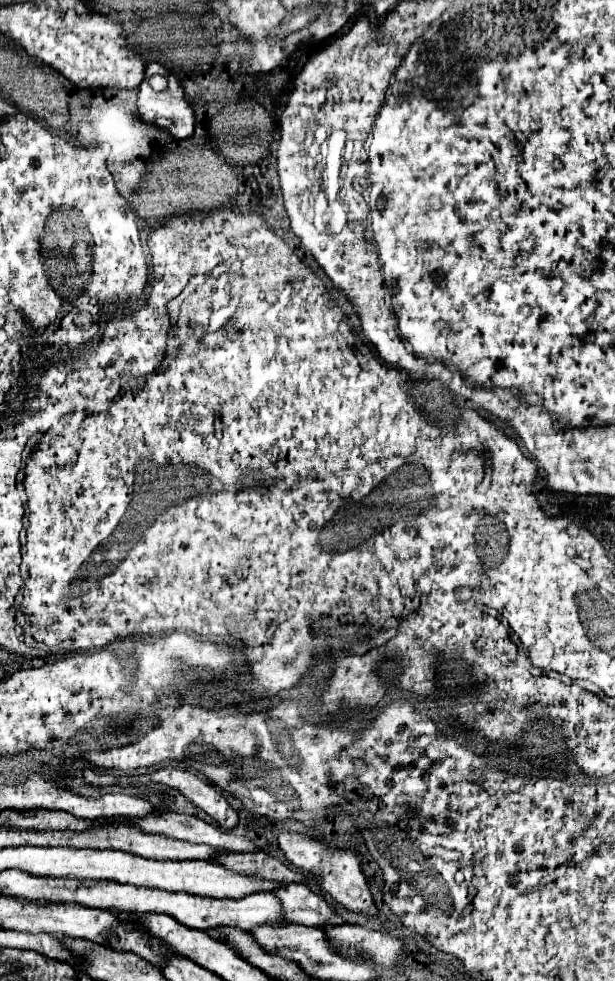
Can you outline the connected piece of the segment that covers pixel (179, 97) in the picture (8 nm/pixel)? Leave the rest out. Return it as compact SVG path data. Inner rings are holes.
M158 62L148 64L146 76L144 76L142 84L138 86L138 112L140 112L140 118L142 118L142 120L146 120L148 124L154 124L154 126L158 126L158 128L168 130L168 132L170 132L172 136L176 136L176 138L190 138L190 136L194 134L194 122L196 122L194 110L192 110L190 102L186 100L186 94L184 94L184 88L182 88L180 80L178 80L176 74L172 74L168 68L164 68L164 66L158 64ZM154 74L162 74L162 76L168 78L168 90L158 92L158 90L154 90L154 88L150 86L150 78L152 78Z

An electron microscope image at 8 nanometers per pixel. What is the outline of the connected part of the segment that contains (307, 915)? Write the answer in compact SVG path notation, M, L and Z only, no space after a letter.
M284 884L274 890L282 904L286 922L320 926L320 924L342 924L344 920L306 884Z

